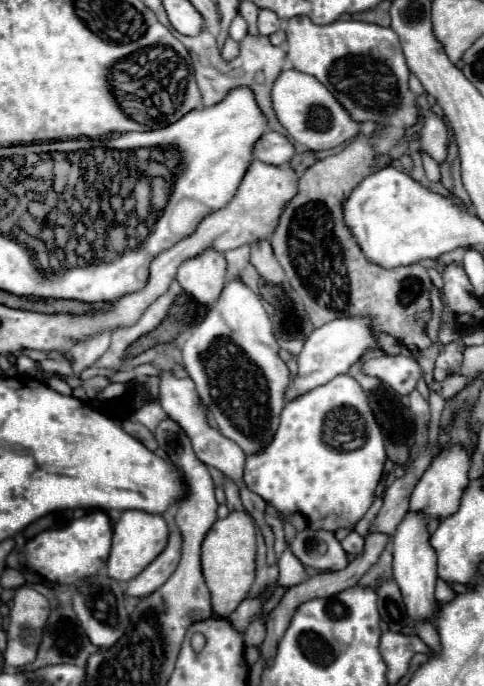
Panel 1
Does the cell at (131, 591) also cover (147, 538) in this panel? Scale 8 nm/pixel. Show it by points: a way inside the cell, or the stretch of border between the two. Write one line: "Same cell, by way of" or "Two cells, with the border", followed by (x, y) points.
Two cells, with the border (124, 583), (137, 577), (162, 553), (168, 544), (171, 529)

